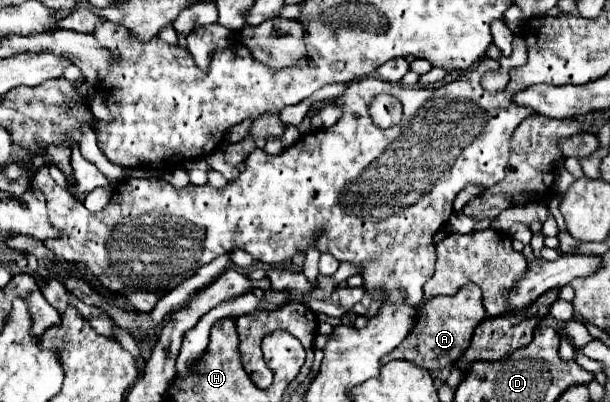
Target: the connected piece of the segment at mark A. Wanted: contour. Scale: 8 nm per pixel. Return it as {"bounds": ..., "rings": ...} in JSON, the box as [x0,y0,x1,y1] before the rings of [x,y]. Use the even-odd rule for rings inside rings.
{"bounds":[383,283,485,371],"rings":[[[467,283],[459,289],[457,295],[451,297],[433,297],[431,301],[421,305],[421,315],[417,327],[403,339],[399,347],[395,347],[389,355],[383,357],[383,363],[389,363],[393,359],[411,361],[417,367],[423,367],[427,371],[439,371],[447,365],[453,365],[463,351],[469,347],[473,329],[485,319],[485,307],[481,303],[481,291],[475,283]]]}

